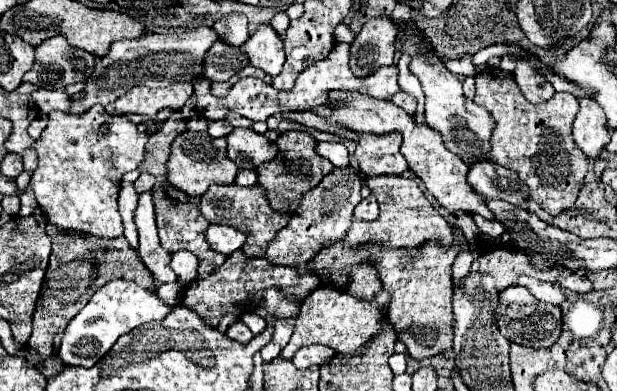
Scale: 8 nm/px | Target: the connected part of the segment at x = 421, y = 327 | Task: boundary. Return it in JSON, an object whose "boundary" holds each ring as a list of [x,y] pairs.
{"boundary":[[[452,227],[452,233],[454,233],[454,243],[450,245],[450,249],[438,247],[436,241],[428,241],[426,245],[420,245],[414,251],[386,249],[386,245],[364,245],[362,249],[354,249],[356,259],[372,263],[376,267],[384,289],[390,293],[388,321],[394,325],[398,341],[406,345],[406,353],[418,361],[452,349],[452,263],[462,247],[470,247],[470,243],[466,241],[464,233],[458,227]]]}

